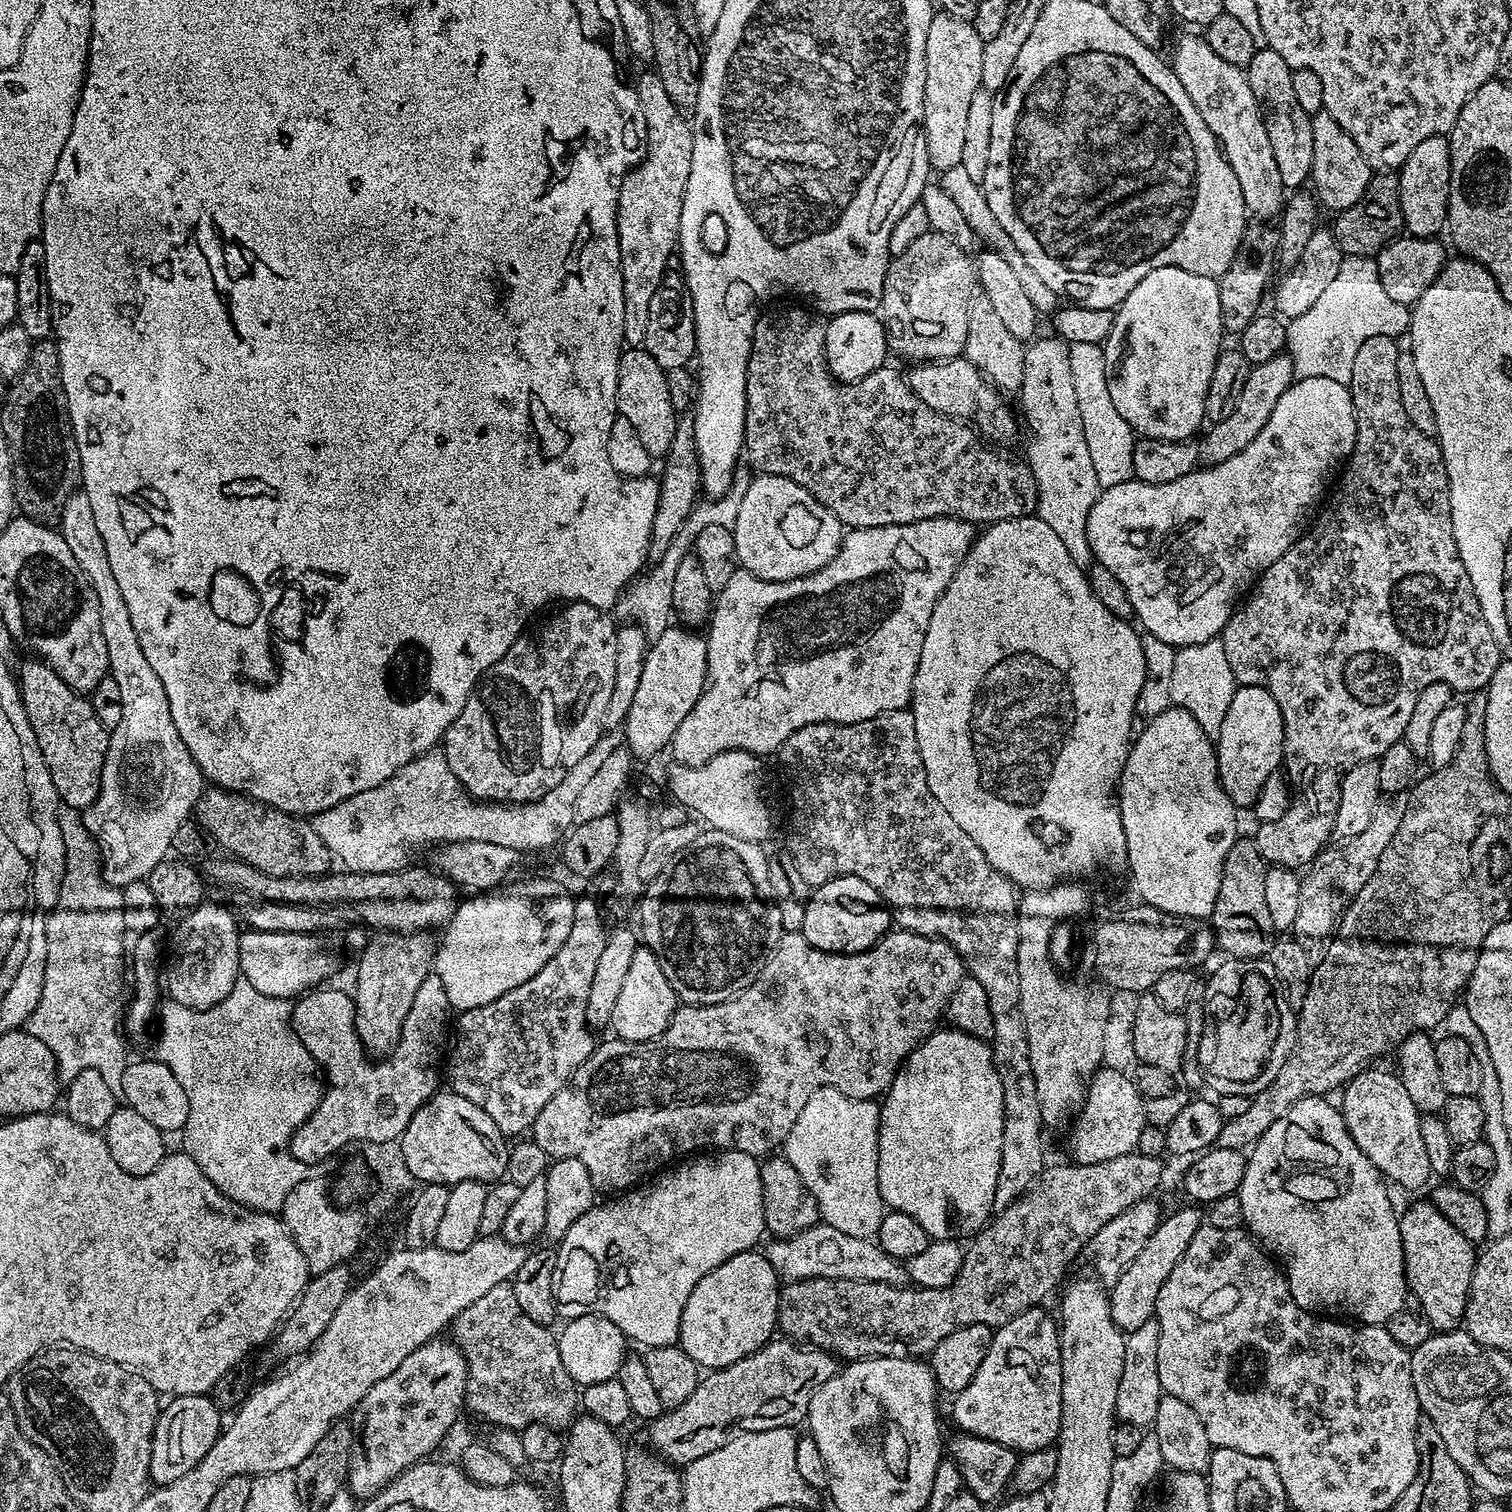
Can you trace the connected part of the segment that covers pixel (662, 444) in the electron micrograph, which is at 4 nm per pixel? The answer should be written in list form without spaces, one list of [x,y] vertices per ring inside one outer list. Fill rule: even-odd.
[[[632,346],[621,351],[618,366],[618,390],[616,391],[616,410],[626,418],[638,434],[646,454],[654,458],[664,458],[674,442],[678,413],[670,406],[670,390],[666,386],[666,370],[650,358],[642,346]]]

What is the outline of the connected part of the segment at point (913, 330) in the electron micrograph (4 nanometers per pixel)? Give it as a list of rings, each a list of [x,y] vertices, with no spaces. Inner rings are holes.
[[[938,232],[922,234],[902,254],[891,257],[884,279],[878,315],[884,322],[889,349],[916,360],[912,362],[957,359],[966,346],[968,311],[977,284],[976,266],[969,253]]]

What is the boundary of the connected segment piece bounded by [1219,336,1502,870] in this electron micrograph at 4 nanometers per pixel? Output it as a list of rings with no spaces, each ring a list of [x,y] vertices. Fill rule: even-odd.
[[[1375,336],[1374,338],[1366,338],[1366,342],[1362,342],[1362,346],[1358,346],[1358,354],[1354,354],[1354,370],[1350,374],[1350,382],[1347,384],[1348,390],[1352,394],[1352,405],[1356,411],[1356,445],[1352,448],[1352,454],[1348,457],[1346,467],[1343,469],[1343,472],[1345,471],[1344,481],[1337,486],[1336,493],[1332,497],[1330,497],[1331,495],[1327,497],[1327,500],[1329,500],[1328,505],[1326,505],[1327,500],[1323,505],[1323,508],[1325,507],[1324,513],[1320,517],[1317,515],[1311,521],[1307,531],[1301,535],[1294,546],[1290,546],[1290,550],[1286,550],[1286,554],[1282,554],[1282,558],[1278,558],[1278,562],[1274,562],[1274,566],[1270,566],[1265,572],[1260,574],[1260,579],[1256,581],[1254,587],[1247,593],[1246,599],[1243,601],[1243,604],[1245,603],[1244,608],[1237,607],[1233,611],[1232,616],[1226,622],[1222,635],[1219,637],[1222,646],[1226,650],[1226,659],[1230,661],[1230,670],[1234,670],[1234,678],[1237,685],[1258,686],[1262,690],[1266,690],[1270,694],[1270,698],[1274,698],[1274,702],[1278,702],[1278,710],[1282,710],[1282,722],[1284,723],[1284,762],[1282,768],[1286,773],[1286,779],[1290,785],[1292,800],[1288,804],[1286,814],[1282,814],[1282,818],[1278,818],[1278,822],[1260,824],[1257,827],[1257,832],[1254,833],[1254,839],[1258,846],[1258,854],[1264,859],[1265,865],[1268,866],[1291,868],[1293,870],[1303,869],[1305,866],[1311,864],[1312,859],[1324,849],[1325,844],[1333,839],[1334,818],[1338,814],[1338,798],[1340,797],[1340,783],[1342,782],[1342,778],[1350,769],[1358,766],[1358,762],[1366,762],[1367,760],[1379,761],[1380,756],[1386,754],[1386,750],[1390,750],[1390,746],[1394,746],[1404,738],[1406,722],[1410,722],[1410,713],[1414,711],[1414,702],[1418,702],[1418,694],[1422,694],[1422,690],[1426,690],[1426,686],[1445,684],[1446,686],[1450,686],[1453,693],[1456,694],[1460,694],[1460,692],[1464,692],[1463,694],[1479,692],[1487,689],[1490,678],[1494,674],[1494,670],[1498,670],[1502,659],[1501,650],[1496,645],[1494,634],[1482,614],[1482,606],[1474,594],[1474,586],[1470,582],[1470,574],[1466,574],[1466,566],[1458,554],[1458,546],[1454,538],[1454,526],[1452,525],[1452,511],[1450,510],[1448,475],[1446,474],[1444,459],[1442,458],[1442,450],[1439,443],[1433,437],[1422,434],[1422,430],[1418,430],[1418,426],[1414,426],[1414,422],[1410,422],[1410,418],[1406,418],[1406,409],[1402,406],[1402,397],[1398,391],[1398,354],[1402,348],[1401,345],[1396,345],[1396,343],[1397,341],[1391,336]]]

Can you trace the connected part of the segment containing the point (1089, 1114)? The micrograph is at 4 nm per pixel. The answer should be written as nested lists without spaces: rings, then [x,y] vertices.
[[[1107,1066],[1097,1068],[1088,1082],[1086,1099],[1079,1105],[1071,1125],[1072,1137],[1068,1140],[1072,1147],[1071,1159],[1078,1164],[1097,1164],[1135,1152],[1138,1137],[1145,1126],[1144,1102],[1144,1097],[1136,1088],[1136,1081],[1127,1071],[1119,1072]]]

